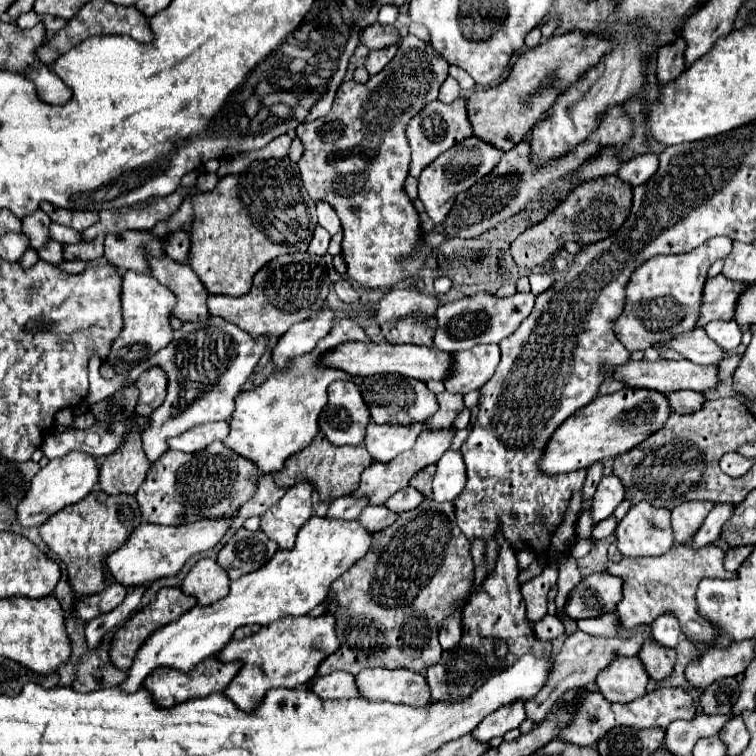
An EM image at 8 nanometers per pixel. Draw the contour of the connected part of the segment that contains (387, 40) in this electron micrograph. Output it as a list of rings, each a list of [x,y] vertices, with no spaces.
[[[374,23],[362,31],[362,43],[368,49],[384,49],[384,47],[396,45],[398,41],[400,41],[400,33],[394,25]]]

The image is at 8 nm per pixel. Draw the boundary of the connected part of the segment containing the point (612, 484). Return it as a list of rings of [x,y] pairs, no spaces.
[[[606,475],[602,477],[596,493],[594,493],[594,503],[592,503],[592,517],[594,521],[602,521],[608,515],[614,513],[614,509],[620,505],[624,499],[624,485],[616,475]]]

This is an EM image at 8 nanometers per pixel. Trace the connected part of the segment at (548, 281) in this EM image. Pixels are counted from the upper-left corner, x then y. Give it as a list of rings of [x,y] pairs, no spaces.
[[[530,273],[528,275],[530,277],[530,285],[532,285],[532,293],[542,293],[542,291],[546,291],[554,281],[552,281],[552,277],[550,275],[538,275],[538,273]]]

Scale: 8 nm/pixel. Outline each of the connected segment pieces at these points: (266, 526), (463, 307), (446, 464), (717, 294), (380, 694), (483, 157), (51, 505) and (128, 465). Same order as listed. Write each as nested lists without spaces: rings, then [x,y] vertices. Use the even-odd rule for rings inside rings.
[[[296,483],[286,495],[262,515],[260,529],[278,543],[280,549],[292,549],[296,531],[312,517],[312,485]]]
[[[476,293],[462,297],[452,303],[444,303],[436,311],[438,319],[438,329],[434,335],[434,345],[440,351],[460,351],[460,349],[470,349],[478,343],[500,343],[504,337],[512,335],[514,329],[520,327],[520,323],[530,315],[534,307],[534,297],[532,293],[516,293],[512,297],[498,297],[494,293]]]
[[[446,451],[434,475],[434,501],[454,501],[466,485],[466,465],[460,451]]]
[[[724,275],[710,277],[704,287],[702,319],[698,319],[698,325],[704,327],[708,321],[714,321],[714,319],[722,319],[722,321],[734,319],[736,303],[748,287],[750,283],[732,281],[732,279],[726,279]]]
[[[364,669],[356,675],[356,687],[360,697],[370,701],[390,701],[412,707],[430,703],[426,679],[408,669]]]
[[[470,137],[458,143],[458,147],[452,147],[450,151],[442,153],[434,163],[430,163],[430,167],[426,167],[418,177],[418,199],[424,203],[424,209],[430,219],[436,225],[444,223],[444,217],[448,215],[456,195],[472,187],[472,183],[476,183],[480,177],[488,175],[502,155],[502,151],[494,151],[494,147],[490,147],[488,143]]]
[[[70,453],[62,459],[50,461],[46,467],[42,467],[32,477],[28,493],[20,499],[18,509],[16,509],[18,525],[22,529],[32,529],[32,527],[44,525],[52,515],[56,515],[66,505],[72,505],[72,503],[78,503],[80,499],[84,499],[96,481],[98,481],[96,459],[86,453]]]
[[[138,431],[130,435],[126,445],[116,453],[108,455],[100,469],[100,489],[106,495],[128,493],[134,495],[142,485],[146,473],[150,469],[150,461],[146,459],[140,443]]]

